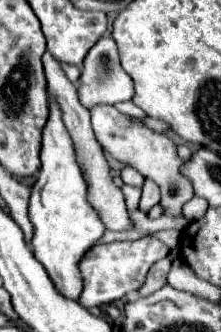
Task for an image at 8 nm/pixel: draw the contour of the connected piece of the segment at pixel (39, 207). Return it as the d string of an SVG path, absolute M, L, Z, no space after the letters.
M50 99L50 117L42 135L40 161L42 161L40 175L32 187L32 197L30 197L30 221L34 223L34 231L36 231L32 239L32 251L34 251L34 257L44 265L48 277L54 279L54 287L58 289L58 293L62 293L66 299L78 301L82 293L82 275L78 271L78 263L82 255L104 235L104 225L102 221L98 221L98 215L94 213L94 209L90 209L86 201L86 183L82 179L80 167L74 157L74 143L66 133L66 127L62 125L58 103L54 103L52 99Z

